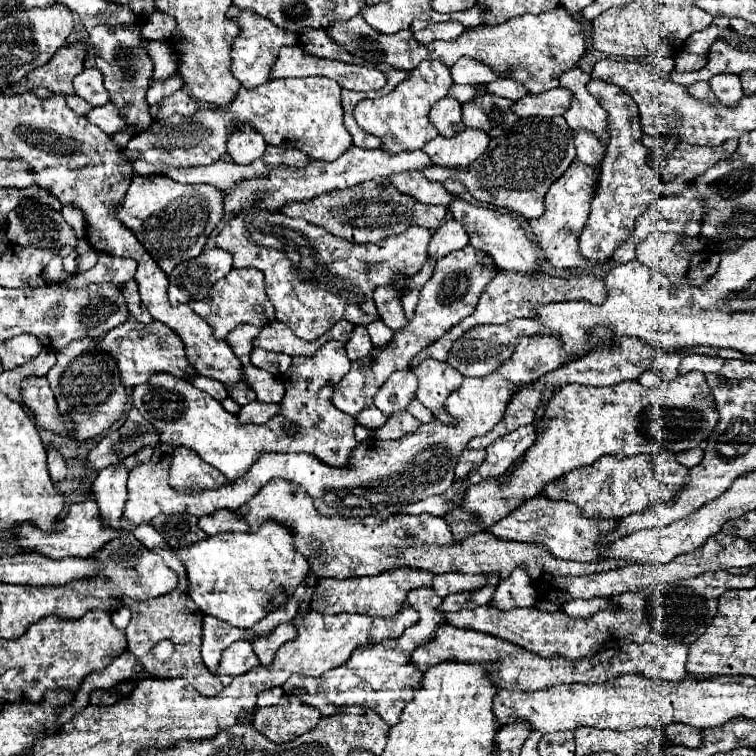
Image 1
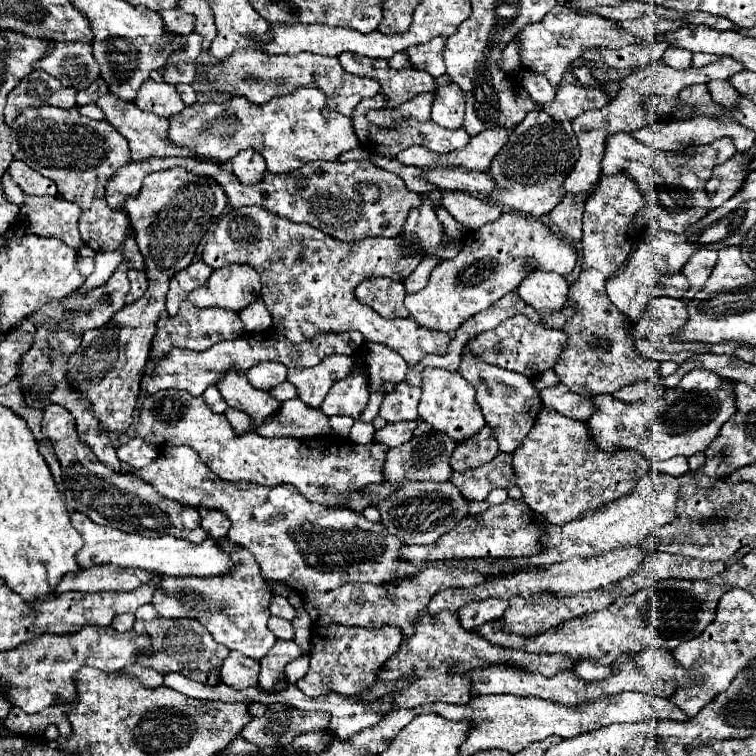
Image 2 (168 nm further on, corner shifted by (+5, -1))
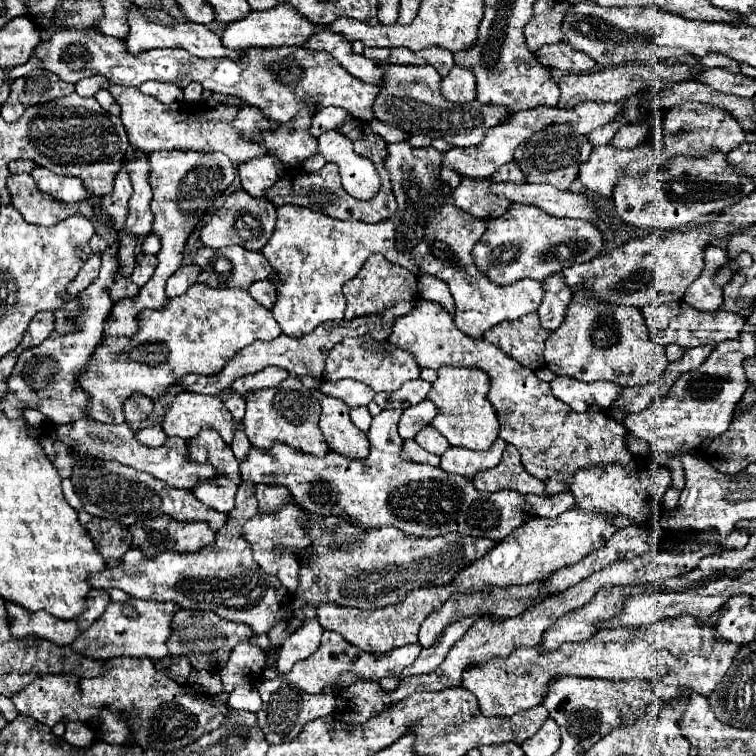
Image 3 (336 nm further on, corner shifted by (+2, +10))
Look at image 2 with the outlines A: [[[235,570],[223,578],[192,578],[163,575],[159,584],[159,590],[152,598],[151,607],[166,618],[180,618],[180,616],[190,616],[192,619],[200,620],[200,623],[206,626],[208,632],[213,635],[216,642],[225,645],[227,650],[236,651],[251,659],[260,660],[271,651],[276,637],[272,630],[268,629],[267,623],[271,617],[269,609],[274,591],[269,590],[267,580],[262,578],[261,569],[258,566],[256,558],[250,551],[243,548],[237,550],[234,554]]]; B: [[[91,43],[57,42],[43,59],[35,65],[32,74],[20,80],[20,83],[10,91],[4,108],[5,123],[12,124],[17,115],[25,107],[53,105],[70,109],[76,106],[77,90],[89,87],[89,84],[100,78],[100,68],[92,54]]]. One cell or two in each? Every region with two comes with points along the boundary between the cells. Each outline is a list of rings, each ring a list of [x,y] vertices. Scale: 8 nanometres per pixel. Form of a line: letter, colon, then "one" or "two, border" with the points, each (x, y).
A: one
B: two, border (35, 70), (38, 68), (45, 70), (55, 76), (65, 86), (73, 86), (77, 89)

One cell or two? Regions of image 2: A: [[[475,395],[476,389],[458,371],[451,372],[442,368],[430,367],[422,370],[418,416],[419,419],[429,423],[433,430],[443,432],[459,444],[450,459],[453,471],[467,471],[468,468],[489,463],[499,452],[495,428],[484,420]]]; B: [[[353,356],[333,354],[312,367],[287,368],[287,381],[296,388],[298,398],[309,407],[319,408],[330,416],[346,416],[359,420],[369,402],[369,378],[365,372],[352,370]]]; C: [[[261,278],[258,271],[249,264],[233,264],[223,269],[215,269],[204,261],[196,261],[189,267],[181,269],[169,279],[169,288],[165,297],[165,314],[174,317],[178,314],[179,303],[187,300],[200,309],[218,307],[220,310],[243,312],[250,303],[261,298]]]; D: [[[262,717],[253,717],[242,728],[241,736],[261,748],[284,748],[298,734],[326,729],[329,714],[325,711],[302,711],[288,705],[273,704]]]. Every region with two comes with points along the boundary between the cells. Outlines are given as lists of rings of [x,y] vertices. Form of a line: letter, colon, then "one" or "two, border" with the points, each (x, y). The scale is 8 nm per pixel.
A: two, border (486, 423), (472, 436), (459, 444)
B: two, border (352, 370), (329, 389), (319, 408)
C: two, border (213, 270), (201, 286), (195, 288), (186, 296), (187, 299)
D: one

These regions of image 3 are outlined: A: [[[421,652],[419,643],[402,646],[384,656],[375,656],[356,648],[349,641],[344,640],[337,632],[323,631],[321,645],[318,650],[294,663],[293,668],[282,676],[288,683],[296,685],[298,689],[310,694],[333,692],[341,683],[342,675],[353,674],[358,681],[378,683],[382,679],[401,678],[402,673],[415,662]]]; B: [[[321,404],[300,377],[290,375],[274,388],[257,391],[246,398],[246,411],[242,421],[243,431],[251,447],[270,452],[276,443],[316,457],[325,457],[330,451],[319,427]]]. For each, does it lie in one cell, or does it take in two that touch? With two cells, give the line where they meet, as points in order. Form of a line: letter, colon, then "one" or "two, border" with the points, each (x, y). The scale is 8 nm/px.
A: one
B: one

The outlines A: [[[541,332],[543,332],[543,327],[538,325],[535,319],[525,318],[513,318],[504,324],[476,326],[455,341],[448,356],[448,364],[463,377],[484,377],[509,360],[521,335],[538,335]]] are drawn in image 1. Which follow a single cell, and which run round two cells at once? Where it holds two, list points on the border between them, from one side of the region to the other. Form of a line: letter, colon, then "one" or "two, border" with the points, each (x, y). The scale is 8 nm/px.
A: one

